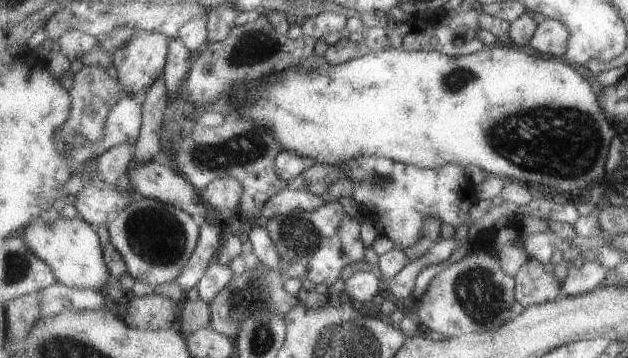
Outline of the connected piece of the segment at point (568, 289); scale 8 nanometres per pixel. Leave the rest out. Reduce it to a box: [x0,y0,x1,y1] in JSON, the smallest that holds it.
[560,261,609,296]

